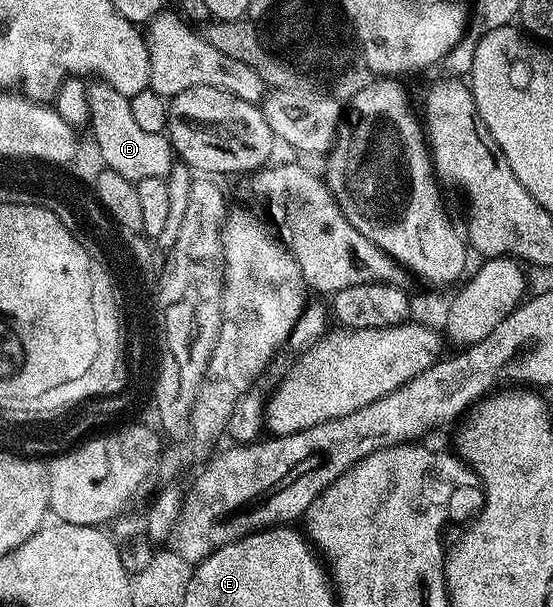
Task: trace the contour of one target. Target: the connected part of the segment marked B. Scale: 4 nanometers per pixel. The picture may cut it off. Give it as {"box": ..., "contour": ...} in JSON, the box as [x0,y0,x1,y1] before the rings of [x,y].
{"box":[87,81,174,182],"contour":[[[93,81],[87,83],[88,117],[90,133],[96,139],[101,153],[100,162],[131,182],[146,178],[167,179],[174,161],[174,151],[167,133],[155,134],[141,129],[134,120],[129,98],[106,81]]]}

